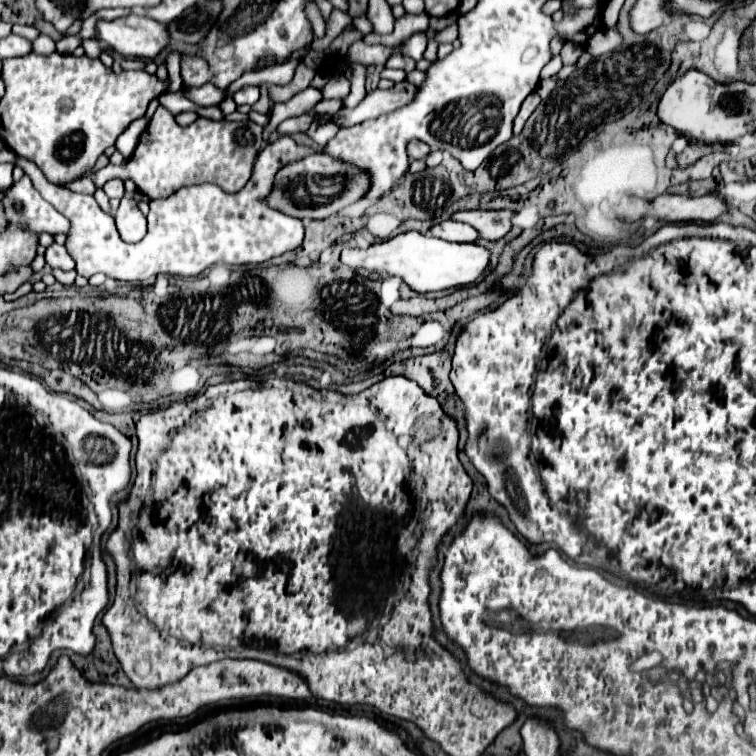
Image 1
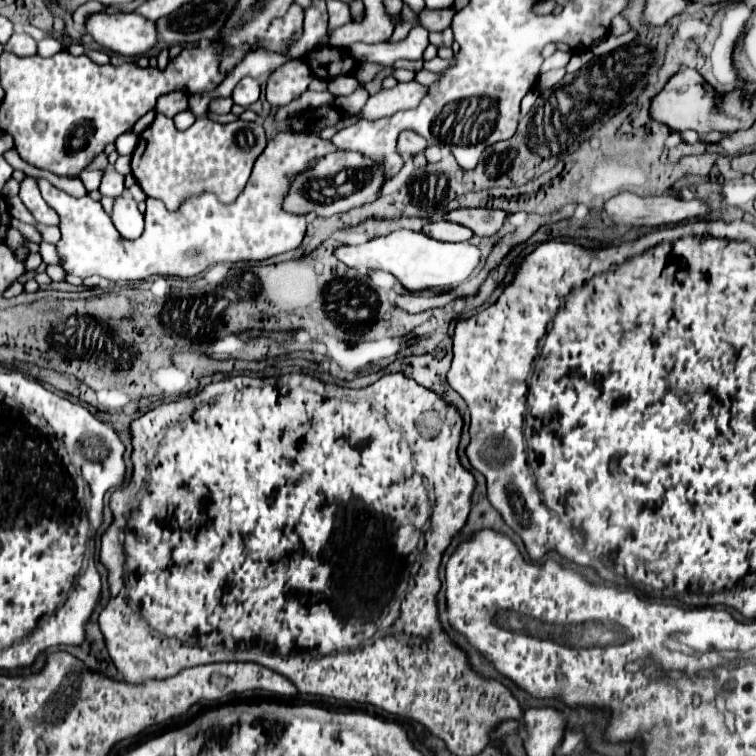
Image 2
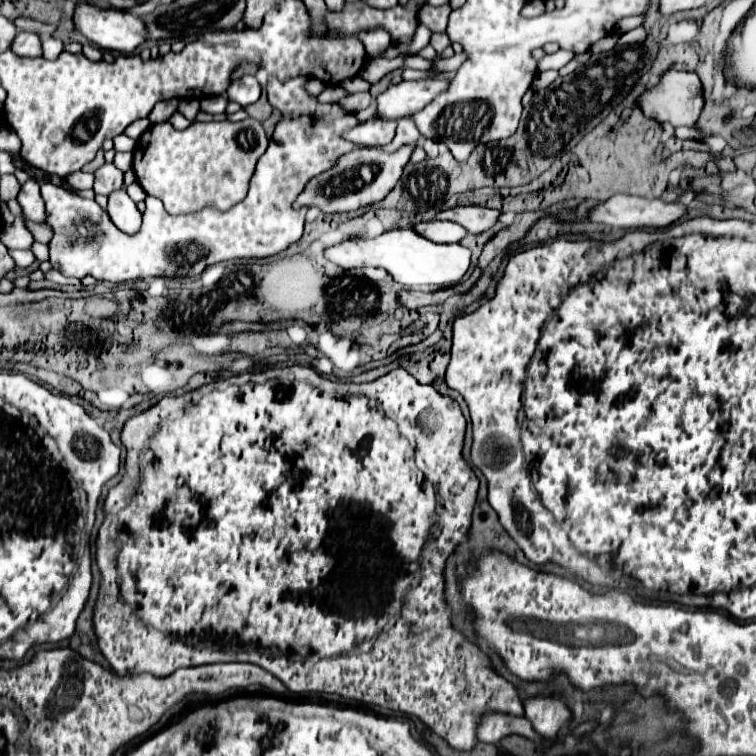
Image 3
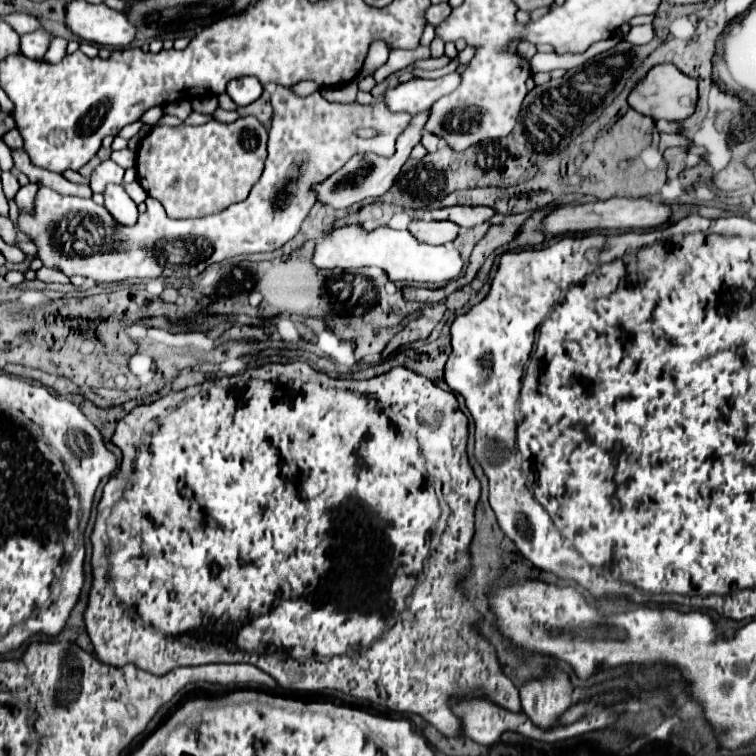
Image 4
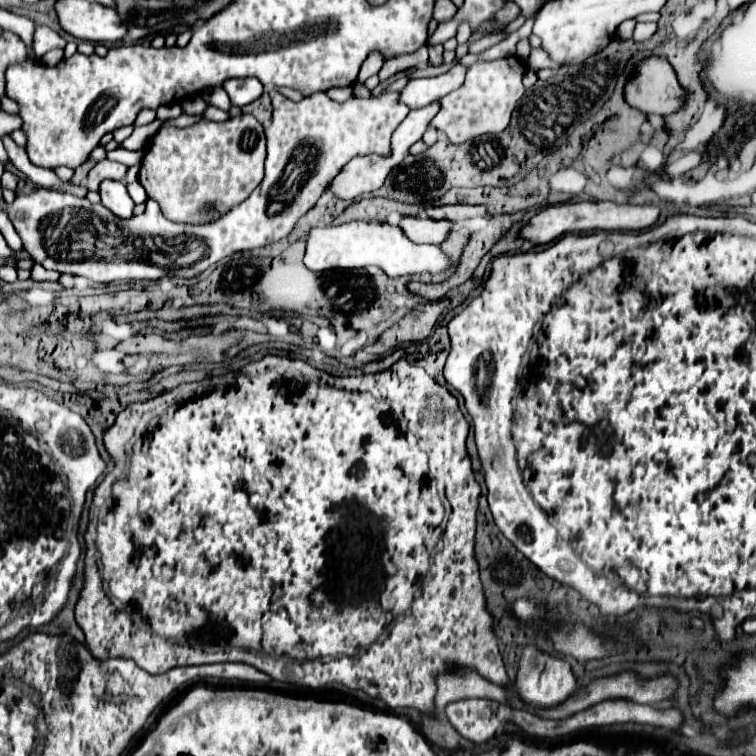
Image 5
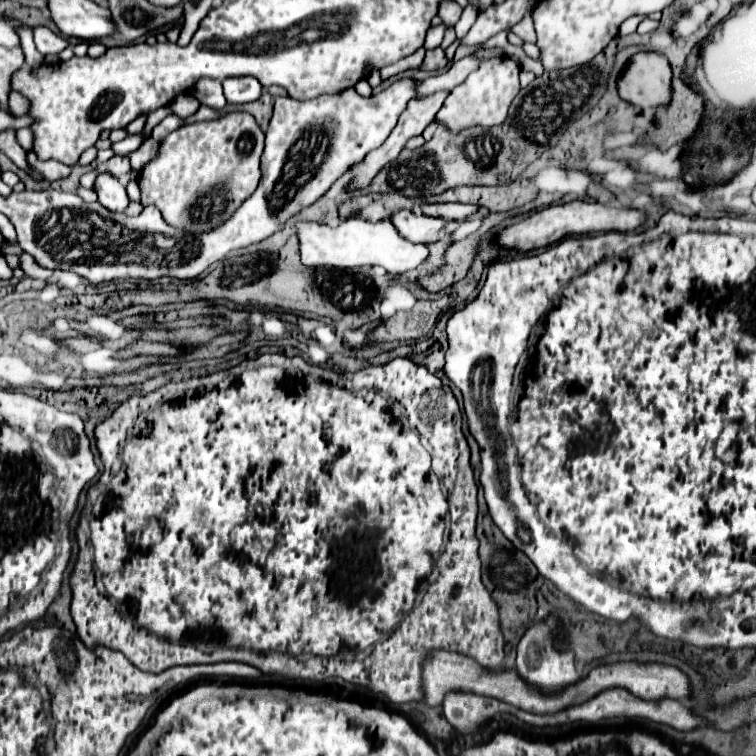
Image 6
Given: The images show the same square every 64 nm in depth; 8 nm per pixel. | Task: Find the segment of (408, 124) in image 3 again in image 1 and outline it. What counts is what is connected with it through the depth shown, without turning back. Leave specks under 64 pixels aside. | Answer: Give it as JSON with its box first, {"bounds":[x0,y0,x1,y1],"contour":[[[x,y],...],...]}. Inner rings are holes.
{"bounds":[406,140,430,160],"contour":[[[410,140],[406,146],[406,152],[410,156],[410,160],[418,160],[418,158],[426,158],[430,152],[430,146],[426,142],[420,140]]]}

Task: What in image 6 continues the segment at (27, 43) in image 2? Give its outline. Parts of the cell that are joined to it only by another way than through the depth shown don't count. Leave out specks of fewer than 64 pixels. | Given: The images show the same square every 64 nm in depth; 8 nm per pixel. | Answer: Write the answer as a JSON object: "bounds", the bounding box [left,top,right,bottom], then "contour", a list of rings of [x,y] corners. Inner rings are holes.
{"bounds":[34,26,68,56],"contour":[[[38,26],[34,30],[34,42],[36,42],[36,48],[40,54],[48,56],[48,54],[58,54],[62,52],[66,46],[68,46],[68,40],[54,34],[52,30],[48,30],[46,26]]]}

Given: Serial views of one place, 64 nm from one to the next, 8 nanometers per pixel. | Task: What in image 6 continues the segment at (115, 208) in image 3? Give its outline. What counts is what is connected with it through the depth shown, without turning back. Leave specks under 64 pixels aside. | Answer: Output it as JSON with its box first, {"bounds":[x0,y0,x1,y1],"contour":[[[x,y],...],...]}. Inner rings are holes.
{"bounds":[94,172,128,212],"contour":[[[100,172],[94,182],[94,192],[98,194],[98,202],[112,210],[112,212],[122,212],[128,206],[128,194],[126,188],[118,182],[116,176],[108,172]]]}

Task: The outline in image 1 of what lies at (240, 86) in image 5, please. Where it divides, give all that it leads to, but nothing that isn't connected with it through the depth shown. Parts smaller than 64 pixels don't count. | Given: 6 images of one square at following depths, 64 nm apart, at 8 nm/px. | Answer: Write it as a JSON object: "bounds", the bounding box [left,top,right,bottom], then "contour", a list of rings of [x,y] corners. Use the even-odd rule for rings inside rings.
{"bounds":[232,86,260,106],"contour":[[[244,86],[238,92],[234,92],[232,98],[234,98],[236,104],[248,104],[248,106],[252,106],[258,100],[258,96],[260,96],[258,86]]]}

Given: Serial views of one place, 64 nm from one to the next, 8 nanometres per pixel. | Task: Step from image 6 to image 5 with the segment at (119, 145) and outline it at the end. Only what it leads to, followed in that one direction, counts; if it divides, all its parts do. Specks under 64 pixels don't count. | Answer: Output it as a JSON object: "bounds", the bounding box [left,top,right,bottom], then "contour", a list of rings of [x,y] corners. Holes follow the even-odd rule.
{"bounds":[121,120,164,151],"contour":[[[154,120],[152,123],[136,127],[133,133],[121,143],[121,148],[130,151],[140,150],[148,144],[148,141],[159,130],[164,121]]]}

